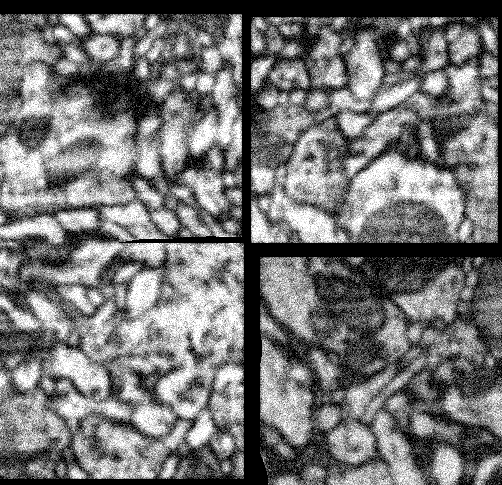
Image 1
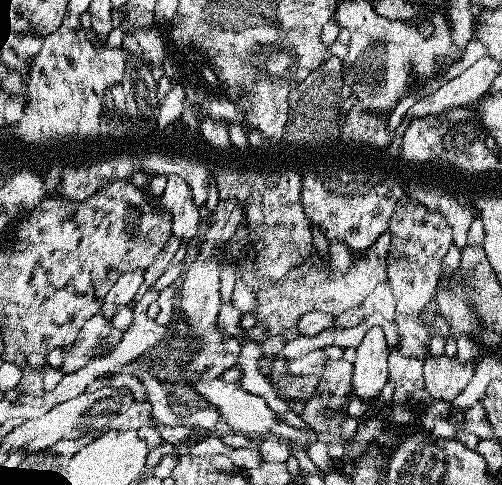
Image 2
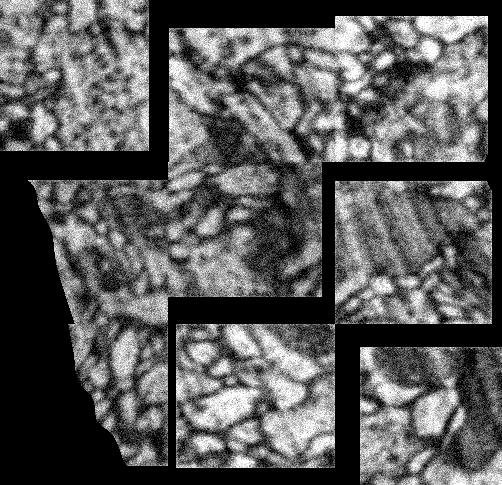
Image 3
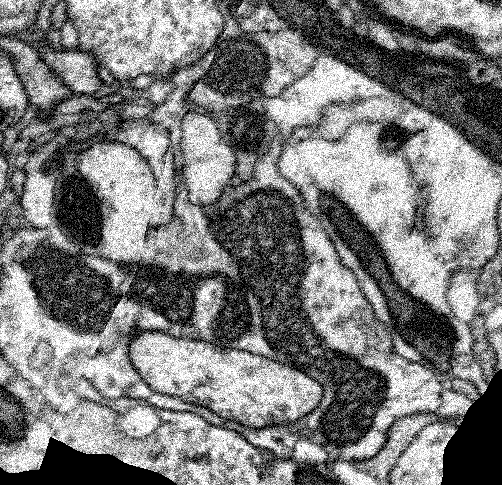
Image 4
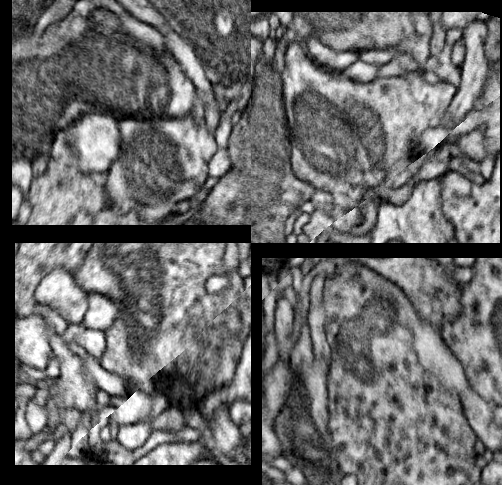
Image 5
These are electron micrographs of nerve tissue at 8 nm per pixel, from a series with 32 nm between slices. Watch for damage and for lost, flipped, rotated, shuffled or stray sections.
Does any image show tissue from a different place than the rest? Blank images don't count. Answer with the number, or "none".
4

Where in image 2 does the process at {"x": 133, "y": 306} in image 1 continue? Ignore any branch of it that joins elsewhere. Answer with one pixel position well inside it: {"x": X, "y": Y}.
{"x": 120, "y": 295}

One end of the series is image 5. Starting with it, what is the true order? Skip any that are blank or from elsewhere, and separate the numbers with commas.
5, 3, 2, 1

